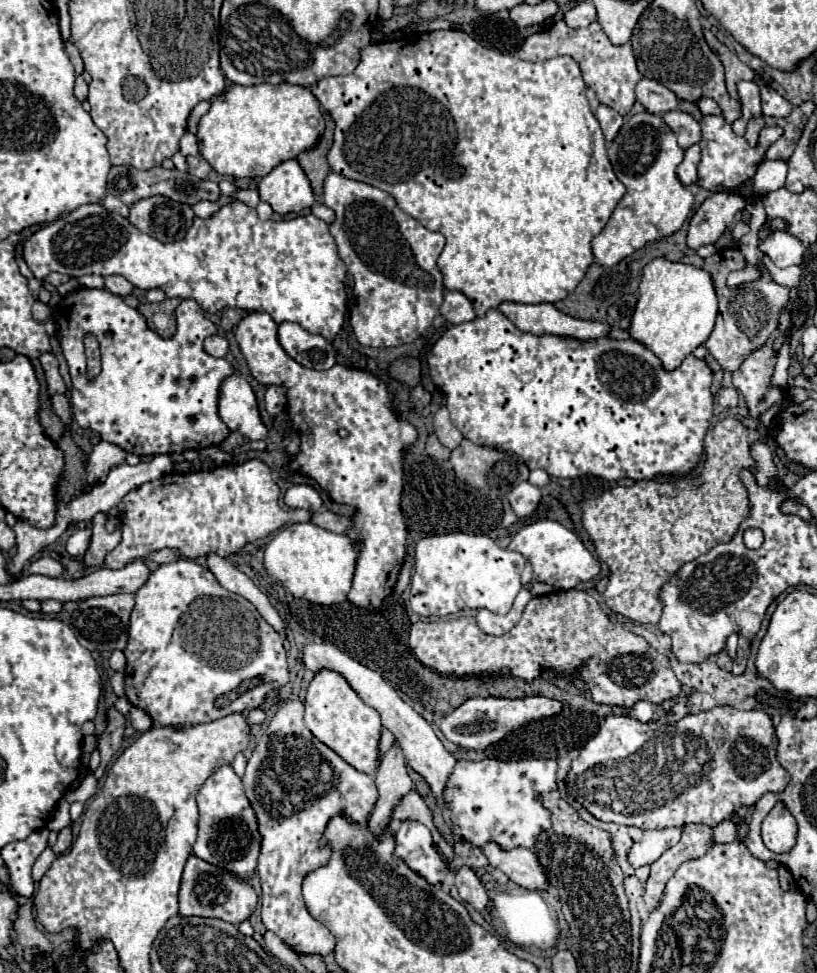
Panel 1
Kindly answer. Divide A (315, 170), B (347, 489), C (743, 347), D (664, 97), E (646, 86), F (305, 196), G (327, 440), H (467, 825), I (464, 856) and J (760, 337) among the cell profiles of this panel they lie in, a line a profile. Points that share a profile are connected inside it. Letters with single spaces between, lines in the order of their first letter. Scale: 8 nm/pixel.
A
B G
C J
D E
F
H
I

